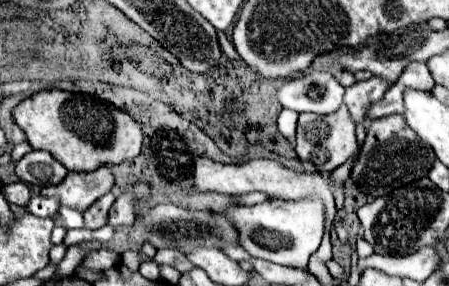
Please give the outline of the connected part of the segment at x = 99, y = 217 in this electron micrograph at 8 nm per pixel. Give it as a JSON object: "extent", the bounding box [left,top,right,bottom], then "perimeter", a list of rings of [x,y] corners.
{"extent":[83,192,115,228],"perimeter":[[[109,192],[105,196],[101,196],[93,206],[89,206],[89,210],[83,212],[85,216],[85,228],[101,228],[105,226],[105,218],[109,214],[109,208],[115,202],[115,194]]]}

